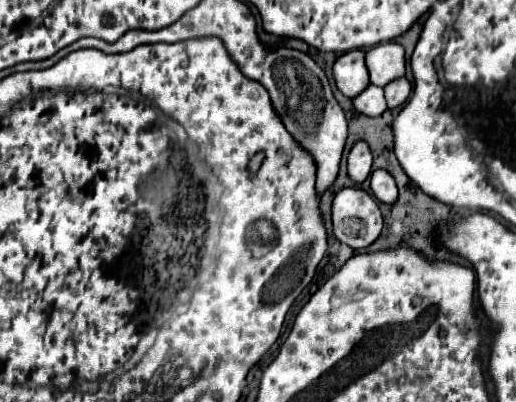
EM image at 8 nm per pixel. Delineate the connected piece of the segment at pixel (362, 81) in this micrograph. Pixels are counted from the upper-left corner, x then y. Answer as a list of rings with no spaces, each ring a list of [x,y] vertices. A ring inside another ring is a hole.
[[[355,49],[355,51],[341,55],[333,65],[333,77],[335,77],[337,89],[349,99],[365,91],[367,85],[371,83],[369,71],[365,67],[365,51]]]

